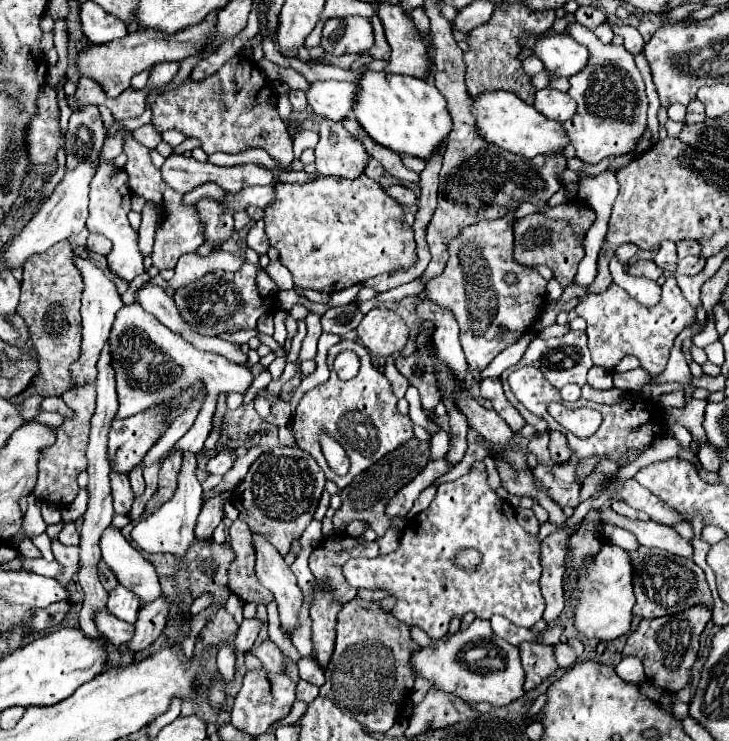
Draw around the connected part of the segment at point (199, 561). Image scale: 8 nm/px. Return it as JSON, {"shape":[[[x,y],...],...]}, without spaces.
{"shape":[[[193,540],[185,556],[189,572],[189,590],[197,598],[203,592],[211,592],[215,600],[227,600],[227,568],[235,558],[229,544],[217,544],[213,540]]]}

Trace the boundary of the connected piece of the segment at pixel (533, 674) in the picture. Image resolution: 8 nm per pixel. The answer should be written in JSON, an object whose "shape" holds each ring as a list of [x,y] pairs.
{"shape":[[[523,642],[519,644],[521,650],[521,660],[525,668],[525,690],[535,688],[541,684],[547,676],[551,676],[557,670],[557,662],[553,658],[553,648],[545,644],[535,644],[535,642]]]}

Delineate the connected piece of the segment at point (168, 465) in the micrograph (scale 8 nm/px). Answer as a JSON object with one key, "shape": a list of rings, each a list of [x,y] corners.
{"shape":[[[173,450],[163,460],[163,464],[159,468],[159,486],[157,486],[157,492],[147,502],[143,516],[149,516],[159,506],[163,506],[167,500],[171,500],[171,496],[175,494],[175,488],[177,488],[177,476],[181,472],[181,466],[183,466],[183,452],[181,450]]]}

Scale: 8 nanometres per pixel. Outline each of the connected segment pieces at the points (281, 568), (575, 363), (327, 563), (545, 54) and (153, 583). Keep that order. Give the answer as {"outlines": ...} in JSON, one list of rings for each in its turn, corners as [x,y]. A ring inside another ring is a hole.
{"outlines":[[[[253,536],[253,546],[257,552],[255,572],[259,582],[273,592],[275,602],[279,606],[281,630],[287,636],[295,634],[299,624],[299,610],[303,606],[303,592],[297,586],[295,574],[283,556],[261,536]]],[[[569,330],[565,336],[561,336],[561,338],[551,338],[551,340],[533,338],[533,340],[529,342],[529,346],[527,346],[523,358],[519,360],[519,364],[507,368],[507,370],[501,374],[501,380],[503,380],[503,388],[505,388],[507,400],[519,410],[519,414],[525,418],[527,424],[531,424],[537,432],[545,432],[545,430],[547,430],[547,422],[545,422],[543,418],[531,414],[523,404],[517,404],[517,400],[515,400],[511,388],[509,388],[509,382],[507,382],[507,376],[509,376],[513,370],[517,370],[524,366],[535,366],[535,368],[539,368],[539,370],[543,372],[543,376],[545,376],[557,390],[561,390],[565,384],[579,384],[579,386],[583,386],[583,384],[585,384],[585,376],[587,376],[589,368],[593,366],[591,356],[589,356],[589,348],[587,348],[587,336],[585,336],[585,332]]],[[[341,534],[337,538],[325,540],[309,558],[309,568],[317,580],[323,580],[325,588],[331,588],[335,592],[335,598],[345,604],[357,596],[357,590],[343,580],[343,564],[349,558],[375,558],[379,556],[379,546],[375,542],[359,542],[351,536]]],[[[523,34],[519,38],[521,50],[529,50],[537,56],[547,70],[559,76],[573,76],[585,68],[589,60],[587,48],[575,42],[567,34]]],[[[109,526],[101,536],[101,556],[103,562],[115,572],[117,580],[139,596],[141,606],[161,596],[161,586],[153,564],[113,526]]]]}

